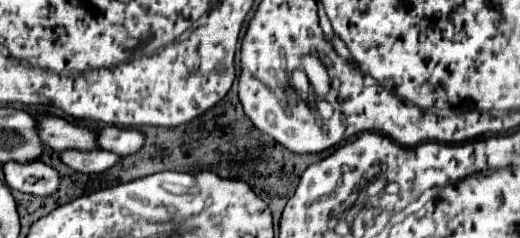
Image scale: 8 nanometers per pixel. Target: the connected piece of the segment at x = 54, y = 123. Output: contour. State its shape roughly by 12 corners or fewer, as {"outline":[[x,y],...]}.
{"outline":[[56,116],[38,118],[56,150],[96,150],[98,134]]}

